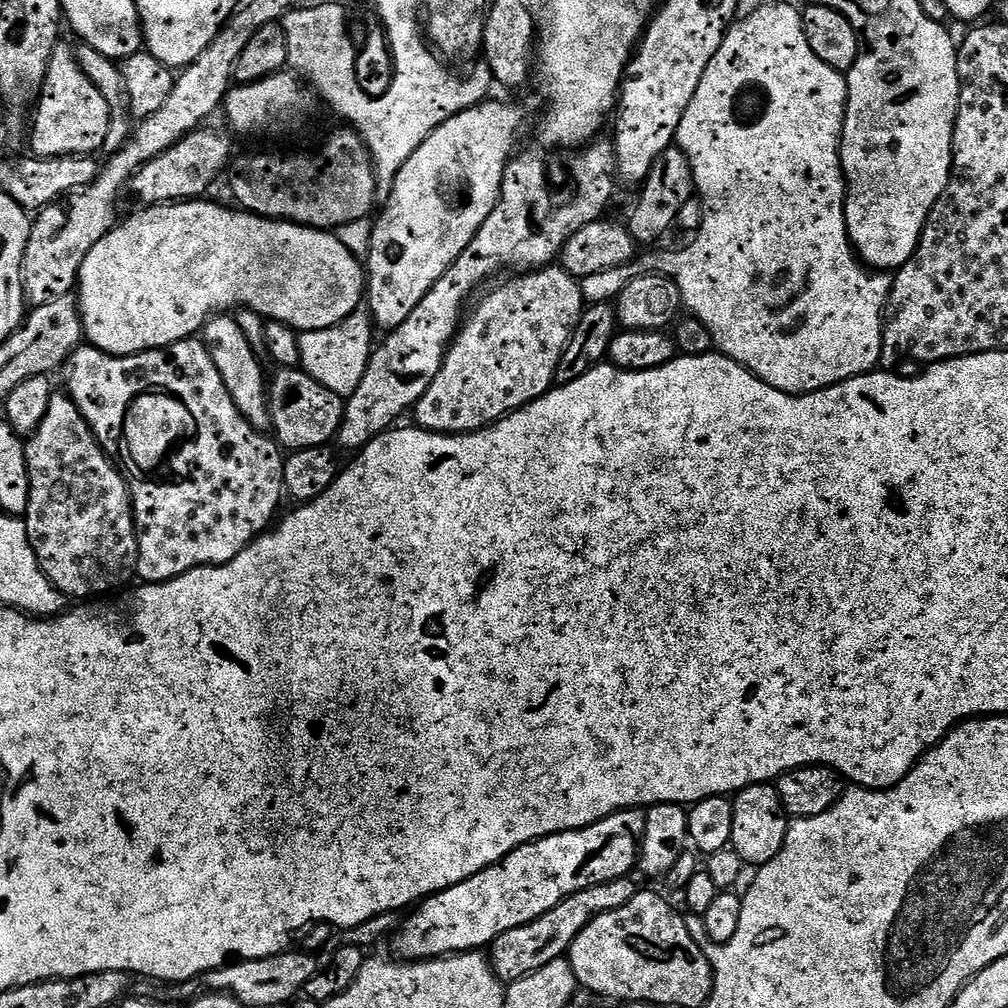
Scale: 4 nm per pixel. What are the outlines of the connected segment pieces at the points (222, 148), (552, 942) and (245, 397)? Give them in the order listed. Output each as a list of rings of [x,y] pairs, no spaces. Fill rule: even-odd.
[[[212,126],[189,132],[173,148],[158,154],[158,158],[146,162],[132,175],[130,192],[141,200],[141,205],[175,204],[178,200],[194,200],[207,193],[204,191],[219,178],[224,167],[224,171],[229,167],[234,156],[231,138],[220,128],[208,127]]]
[[[631,875],[623,876],[610,882],[602,882],[598,886],[586,886],[578,894],[570,894],[554,910],[546,910],[534,922],[526,922],[526,926],[514,926],[514,930],[506,930],[487,949],[488,963],[492,972],[507,986],[518,982],[518,978],[526,978],[526,974],[534,974],[534,970],[542,970],[549,962],[567,957],[568,947],[582,934],[582,930],[594,918],[606,914],[610,910],[622,910],[630,898],[634,898],[638,885],[632,881]]]
[[[217,314],[202,329],[202,339],[208,348],[210,358],[214,358],[214,366],[218,366],[218,374],[222,374],[222,382],[226,382],[226,390],[230,398],[234,398],[234,406],[259,432],[267,433],[272,428],[272,415],[268,409],[268,385],[266,372],[260,365],[261,357],[246,342],[246,334],[242,334],[242,326],[238,326],[235,318],[228,314]]]

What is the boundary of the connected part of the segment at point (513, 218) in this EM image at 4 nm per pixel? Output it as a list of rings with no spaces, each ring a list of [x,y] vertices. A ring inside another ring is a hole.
[[[604,139],[560,154],[557,160],[548,161],[536,152],[509,159],[504,168],[500,200],[490,218],[482,222],[478,234],[470,238],[470,246],[466,246],[450,270],[430,286],[426,298],[414,306],[410,318],[406,318],[402,326],[391,329],[385,335],[388,337],[373,347],[366,374],[362,374],[362,382],[358,382],[358,390],[347,397],[342,426],[335,438],[337,445],[341,444],[351,454],[359,453],[374,438],[389,431],[407,408],[408,411],[415,409],[430,382],[438,378],[438,370],[442,370],[444,355],[455,340],[466,312],[464,303],[473,299],[475,288],[483,289],[483,284],[491,276],[507,268],[523,274],[551,265],[571,236],[607,213],[604,211],[616,196],[618,173],[613,141]],[[548,171],[556,172],[560,179],[556,192],[548,181]]]

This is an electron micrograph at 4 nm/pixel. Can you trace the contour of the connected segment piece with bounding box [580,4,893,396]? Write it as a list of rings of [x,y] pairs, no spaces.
[[[764,4],[761,8],[754,9],[749,16],[743,16],[728,29],[722,46],[718,46],[718,54],[710,58],[710,66],[706,66],[706,74],[702,74],[698,91],[694,93],[690,106],[686,106],[686,114],[682,114],[682,122],[676,131],[675,147],[681,148],[686,154],[692,167],[699,199],[705,207],[700,230],[693,239],[696,241],[681,252],[652,252],[649,256],[641,255],[614,270],[590,274],[580,281],[580,289],[589,305],[606,304],[615,301],[634,278],[645,274],[670,278],[678,286],[683,307],[687,311],[689,308],[692,311],[689,313],[700,320],[702,326],[706,326],[719,355],[729,356],[746,371],[754,373],[759,380],[788,393],[789,396],[802,396],[810,392],[821,392],[823,388],[841,384],[843,380],[855,376],[867,376],[881,363],[884,355],[884,308],[888,305],[888,296],[892,292],[893,277],[869,271],[856,255],[848,236],[844,213],[846,185],[844,167],[840,161],[840,135],[844,129],[844,111],[848,105],[848,81],[845,73],[826,66],[826,62],[822,62],[822,58],[818,58],[818,54],[810,50],[799,7],[796,9],[792,4]]]

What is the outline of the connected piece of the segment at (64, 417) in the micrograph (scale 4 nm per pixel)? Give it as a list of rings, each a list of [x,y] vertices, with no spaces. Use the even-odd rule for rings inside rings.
[[[53,391],[50,406],[46,406],[46,418],[42,418],[42,426],[38,426],[36,433],[27,437],[24,449],[26,450],[26,466],[30,478],[30,502],[28,503],[28,512],[22,519],[28,531],[30,546],[38,558],[38,566],[44,571],[46,578],[50,578],[52,585],[68,598],[71,596],[100,598],[105,594],[112,594],[123,589],[125,587],[123,584],[136,576],[136,563],[138,562],[138,538],[136,537],[136,519],[132,513],[132,495],[128,493],[128,483],[124,481],[123,472],[114,463],[112,457],[105,454],[104,447],[90,430],[86,418],[82,418],[78,406],[63,391]]]

